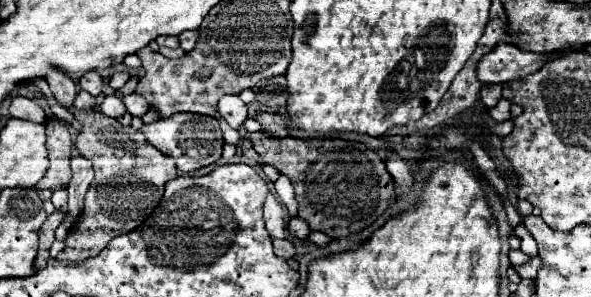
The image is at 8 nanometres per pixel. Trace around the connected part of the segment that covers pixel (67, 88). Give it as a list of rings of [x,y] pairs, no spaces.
[[[49,66],[45,80],[47,80],[53,96],[55,96],[63,106],[73,104],[73,98],[75,98],[75,94],[77,94],[77,86],[75,86],[75,82],[73,82],[63,70],[59,70],[59,68],[55,68],[55,66]]]

